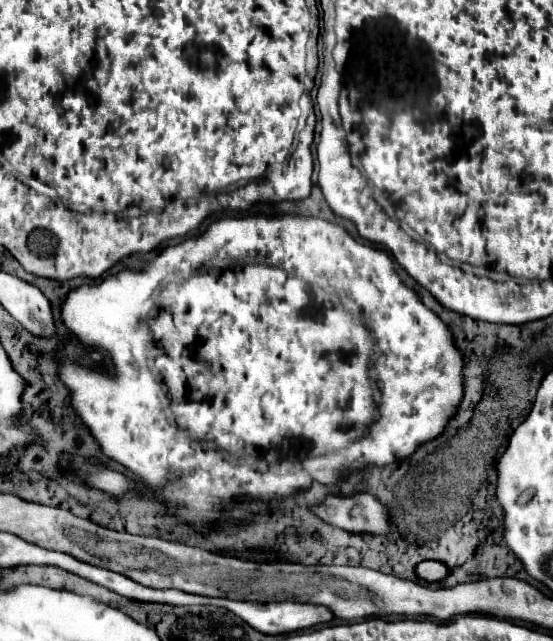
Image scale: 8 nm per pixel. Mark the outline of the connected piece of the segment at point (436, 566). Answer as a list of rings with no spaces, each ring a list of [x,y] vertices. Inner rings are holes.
[[[420,562],[416,566],[416,572],[420,578],[428,580],[428,582],[438,582],[438,580],[444,580],[448,576],[448,566],[444,566],[442,562]]]

